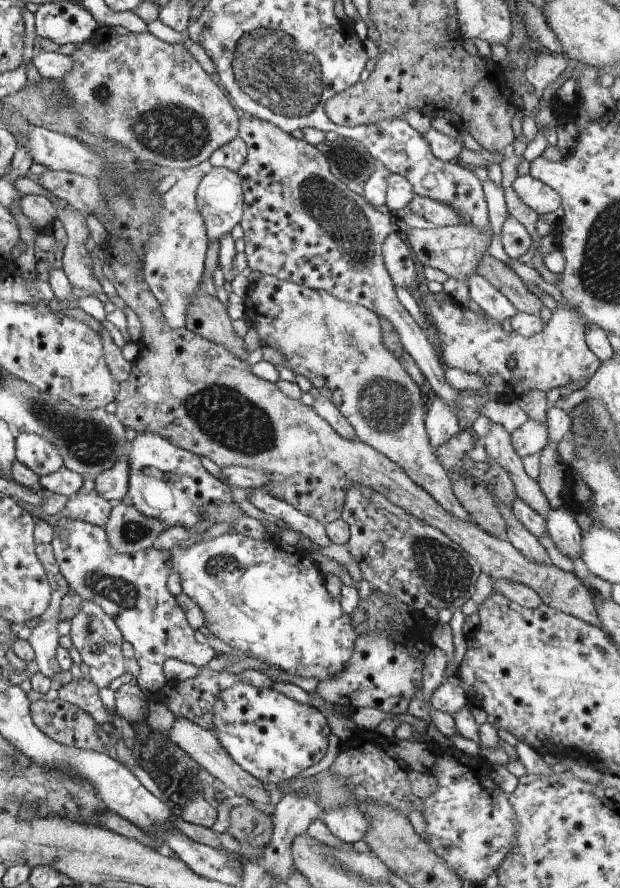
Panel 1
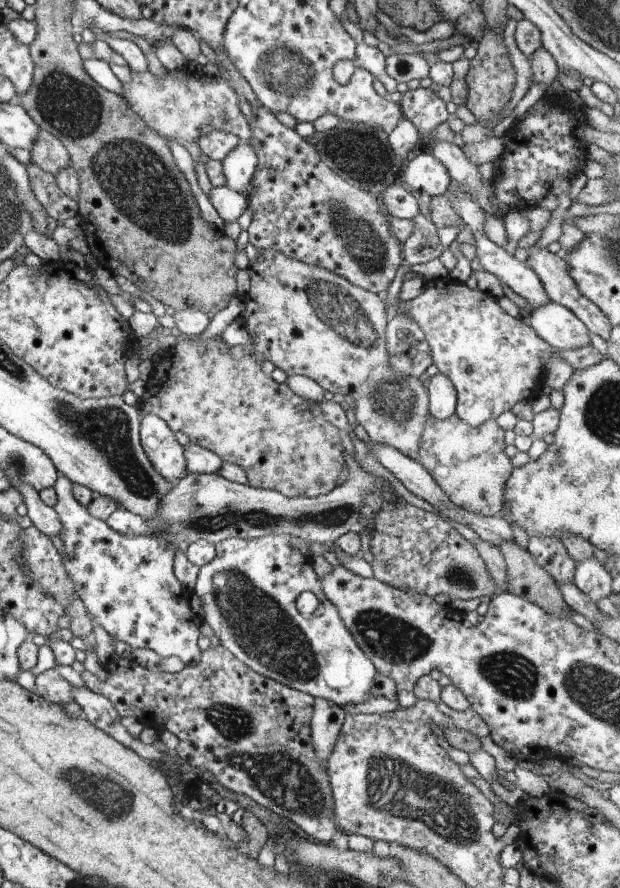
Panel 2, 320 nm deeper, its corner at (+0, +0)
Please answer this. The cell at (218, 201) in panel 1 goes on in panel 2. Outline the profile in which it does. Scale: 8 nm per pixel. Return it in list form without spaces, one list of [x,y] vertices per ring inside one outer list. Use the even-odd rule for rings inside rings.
[[[240,139],[238,147],[222,162],[224,187],[244,195],[244,192],[249,190],[256,166],[258,166],[256,152],[250,148],[248,141]]]

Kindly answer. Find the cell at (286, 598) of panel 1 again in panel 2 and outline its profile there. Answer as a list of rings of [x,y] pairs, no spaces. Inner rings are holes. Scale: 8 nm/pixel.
[[[272,534],[244,540],[234,537],[218,542],[215,545],[216,555],[208,564],[204,564],[204,566],[200,568],[198,579],[196,580],[195,595],[202,601],[205,622],[208,623],[210,628],[214,631],[215,636],[220,640],[221,645],[224,646],[226,650],[232,652],[232,655],[236,656],[237,660],[240,660],[240,662],[252,668],[253,672],[259,673],[261,676],[266,676],[289,688],[311,695],[314,698],[328,700],[340,707],[344,706],[344,704],[358,705],[360,702],[367,702],[372,699],[372,692],[370,692],[370,690],[372,690],[372,686],[374,686],[374,678],[376,678],[377,674],[376,668],[372,665],[368,656],[362,653],[362,650],[360,650],[358,644],[356,644],[354,638],[352,638],[352,634],[348,631],[348,628],[346,628],[346,624],[340,619],[340,614],[338,614],[336,606],[326,598],[320,577],[314,572],[312,559],[303,556],[298,549],[290,546],[290,544],[288,544],[290,538],[291,537],[286,534]],[[303,592],[312,592],[320,601],[319,608],[313,614],[300,614],[298,608],[296,608],[298,597]]]

